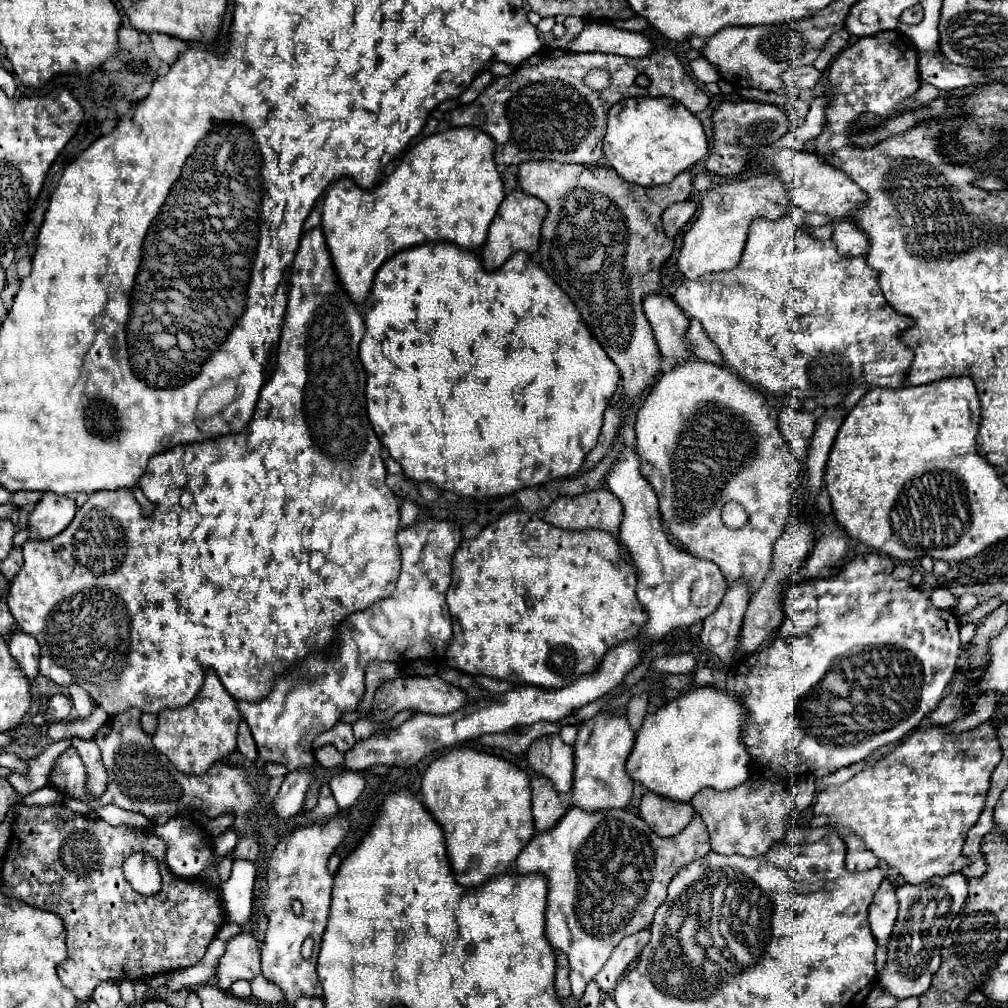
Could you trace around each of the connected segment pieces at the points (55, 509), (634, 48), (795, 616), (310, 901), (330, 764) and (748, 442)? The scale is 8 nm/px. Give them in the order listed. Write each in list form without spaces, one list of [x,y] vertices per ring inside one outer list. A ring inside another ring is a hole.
[[[44,493],[40,503],[30,515],[30,527],[38,531],[40,539],[52,539],[54,535],[62,533],[70,521],[74,519],[76,501],[66,495]]]
[[[586,23],[582,35],[568,45],[568,51],[602,51],[624,57],[648,57],[654,47],[644,33],[624,31],[612,23]]]
[[[872,553],[868,555],[862,555],[862,557],[854,557],[850,559],[844,569],[834,575],[834,577],[828,577],[828,579],[810,579],[810,581],[800,581],[796,585],[792,585],[786,593],[786,601],[784,601],[784,611],[786,611],[786,619],[782,623],[782,627],[778,629],[776,637],[774,637],[774,643],[768,647],[768,649],[760,649],[758,653],[742,659],[736,667],[732,667],[732,671],[728,673],[728,679],[726,679],[726,691],[734,697],[738,697],[738,701],[744,705],[746,713],[748,713],[748,721],[746,721],[746,727],[744,727],[744,745],[746,745],[746,751],[748,755],[772,769],[776,775],[802,775],[802,773],[812,773],[816,769],[826,769],[828,761],[830,761],[830,769],[828,771],[836,771],[840,767],[848,767],[852,763],[858,763],[862,759],[866,759],[872,751],[884,747],[884,745],[890,745],[890,743],[898,743],[902,741],[910,731],[914,731],[920,721],[938,707],[938,703],[942,701],[942,695],[944,695],[944,689],[946,685],[952,681],[954,673],[956,673],[956,661],[958,661],[958,655],[960,655],[960,639],[958,639],[958,617],[950,611],[950,609],[938,609],[930,603],[926,591],[916,591],[914,587],[906,585],[904,581],[896,581],[892,577],[892,571],[895,567],[895,563],[892,559],[888,561],[890,557],[874,557]],[[794,721],[800,721],[800,729],[804,729],[804,733],[812,735],[808,737],[808,741],[804,741],[804,745],[800,745],[800,741],[794,741]],[[836,721],[874,721],[868,725],[868,729],[864,729],[862,725],[840,725]],[[876,721],[884,721],[880,727],[886,727],[886,721],[888,721],[888,729],[884,729],[884,733],[876,733]]]
[[[332,817],[324,823],[300,827],[290,835],[284,835],[282,841],[272,851],[266,871],[268,895],[264,901],[268,915],[266,939],[262,943],[264,967],[262,973],[266,979],[274,981],[282,987],[286,995],[286,1003],[294,1003],[298,997],[322,997],[322,985],[316,975],[316,959],[320,951],[320,939],[324,933],[324,925],[328,921],[330,911],[330,893],[332,893],[332,873],[328,871],[328,859],[334,849],[342,843],[350,829],[350,821],[346,817]],[[298,899],[304,907],[302,915],[294,915],[292,901]],[[304,939],[314,939],[314,955],[304,959],[300,955],[300,947]]]
[[[326,745],[326,747],[322,747],[322,749],[316,751],[316,761],[324,769],[336,769],[336,767],[340,767],[340,753],[332,745]]]
[[[692,359],[658,379],[638,409],[634,429],[640,473],[658,497],[660,517],[668,533],[694,557],[716,563],[728,583],[744,579],[750,585],[750,593],[754,593],[764,583],[766,573],[770,573],[772,545],[780,533],[784,533],[792,509],[792,483],[802,477],[802,465],[778,429],[778,411],[770,407],[754,387],[738,379],[738,375],[726,367]],[[728,501],[736,501],[746,509],[748,523],[744,529],[724,527],[720,511]]]

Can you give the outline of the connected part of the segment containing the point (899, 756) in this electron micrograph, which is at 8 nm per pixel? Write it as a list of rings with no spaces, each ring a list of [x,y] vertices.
[[[990,721],[960,734],[948,733],[942,725],[930,725],[928,729],[914,731],[900,745],[896,745],[894,751],[884,755],[872,767],[856,773],[844,785],[826,787],[818,795],[812,809],[814,815],[826,815],[830,819],[830,827],[850,829],[860,835],[866,841],[866,847],[890,867],[898,869],[906,883],[946,877],[968,865],[968,859],[962,855],[962,845],[968,829],[976,825],[980,813],[984,811],[990,777],[1000,759],[1002,749],[996,727]]]

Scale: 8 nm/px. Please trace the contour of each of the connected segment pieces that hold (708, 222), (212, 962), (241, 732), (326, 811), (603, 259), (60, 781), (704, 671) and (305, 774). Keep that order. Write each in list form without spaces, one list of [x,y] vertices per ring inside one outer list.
[[[776,175],[734,179],[708,191],[702,199],[700,217],[692,223],[692,227],[684,235],[678,257],[680,273],[686,279],[694,281],[706,273],[734,269],[740,263],[750,223],[758,217],[780,219],[784,215],[782,201],[786,201],[785,191],[787,189]]]
[[[224,923],[220,927],[218,935],[214,937],[214,941],[210,943],[208,951],[204,953],[202,961],[196,963],[196,965],[192,965],[192,967],[184,967],[184,969],[172,971],[170,977],[168,977],[168,981],[166,981],[166,987],[170,991],[182,991],[182,989],[196,989],[200,985],[212,983],[216,979],[218,961],[224,955],[228,941],[232,937],[240,935],[240,933],[242,933],[240,925],[236,925],[236,923]]]
[[[244,721],[240,723],[240,729],[238,729],[238,751],[240,751],[246,759],[250,759],[250,761],[254,761],[254,759],[258,757],[254,739],[252,739],[252,735],[250,735],[250,727],[248,727]]]
[[[324,783],[322,789],[320,789],[320,797],[318,797],[318,805],[312,809],[312,811],[306,811],[306,813],[300,813],[296,817],[296,825],[300,823],[312,823],[312,821],[320,821],[320,819],[326,819],[326,817],[332,817],[334,813],[338,811],[338,805],[330,793],[330,787]]]
[[[540,159],[524,161],[518,169],[518,185],[522,191],[548,205],[548,215],[542,223],[542,269],[570,295],[586,325],[622,375],[624,413],[610,453],[588,473],[546,483],[546,487],[556,489],[560,495],[580,495],[604,487],[606,473],[612,469],[612,463],[624,447],[622,427],[628,409],[632,409],[652,387],[656,375],[662,371],[660,351],[642,311],[642,299],[660,293],[660,269],[672,255],[674,245],[674,241],[666,237],[660,217],[664,209],[690,197],[692,175],[690,171],[684,171],[668,185],[638,187],[620,179],[614,169],[604,165],[586,167]]]
[[[126,709],[124,713],[112,715],[106,725],[98,731],[96,743],[102,751],[102,761],[108,773],[108,785],[106,791],[100,797],[90,797],[86,791],[86,767],[82,765],[80,755],[74,747],[64,751],[50,773],[50,783],[60,791],[68,793],[70,797],[82,799],[84,803],[92,807],[100,805],[118,805],[120,809],[142,813],[146,819],[150,819],[154,825],[164,825],[168,819],[178,815],[180,811],[204,811],[208,817],[218,817],[220,813],[234,813],[234,829],[242,831],[242,839],[238,841],[234,849],[234,859],[246,859],[256,861],[260,849],[254,841],[254,827],[252,827],[252,815],[254,813],[260,795],[256,795],[254,787],[248,783],[246,773],[242,767],[230,767],[226,763],[216,763],[208,769],[208,773],[200,777],[190,777],[174,769],[174,765],[152,745],[150,735],[146,735],[140,727],[140,709]]]
[[[702,667],[702,669],[696,669],[694,671],[692,689],[694,687],[712,687],[712,671],[708,667]]]
[[[310,769],[290,771],[284,777],[284,783],[282,783],[276,799],[272,801],[272,811],[276,813],[278,819],[288,819],[288,817],[294,817],[296,813],[300,813],[300,809],[304,805],[306,789],[312,779],[314,779],[314,775]]]

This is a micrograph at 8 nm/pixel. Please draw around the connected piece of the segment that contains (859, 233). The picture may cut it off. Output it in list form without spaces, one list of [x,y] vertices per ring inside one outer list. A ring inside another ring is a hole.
[[[838,223],[832,235],[832,241],[844,255],[866,255],[870,241],[856,223]]]

